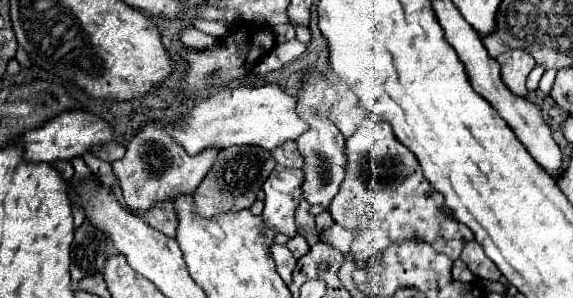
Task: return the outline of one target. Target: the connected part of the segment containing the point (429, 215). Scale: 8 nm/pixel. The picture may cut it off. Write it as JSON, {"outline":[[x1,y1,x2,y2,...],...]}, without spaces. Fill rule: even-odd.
{"outline":[[362,121,354,135,346,141,346,157,346,179,340,185,338,195,332,199,328,211,336,223,346,225,348,229,354,225,362,229,358,241,354,241,350,247,356,261,368,261,372,255,392,245,402,245,414,237,422,237,422,241,432,245,438,253,444,253,456,261,464,245,474,239,466,225,442,215,442,193,438,193,426,181,418,159,394,137,394,131,386,121],[384,165,390,167,390,175,386,177]]}

